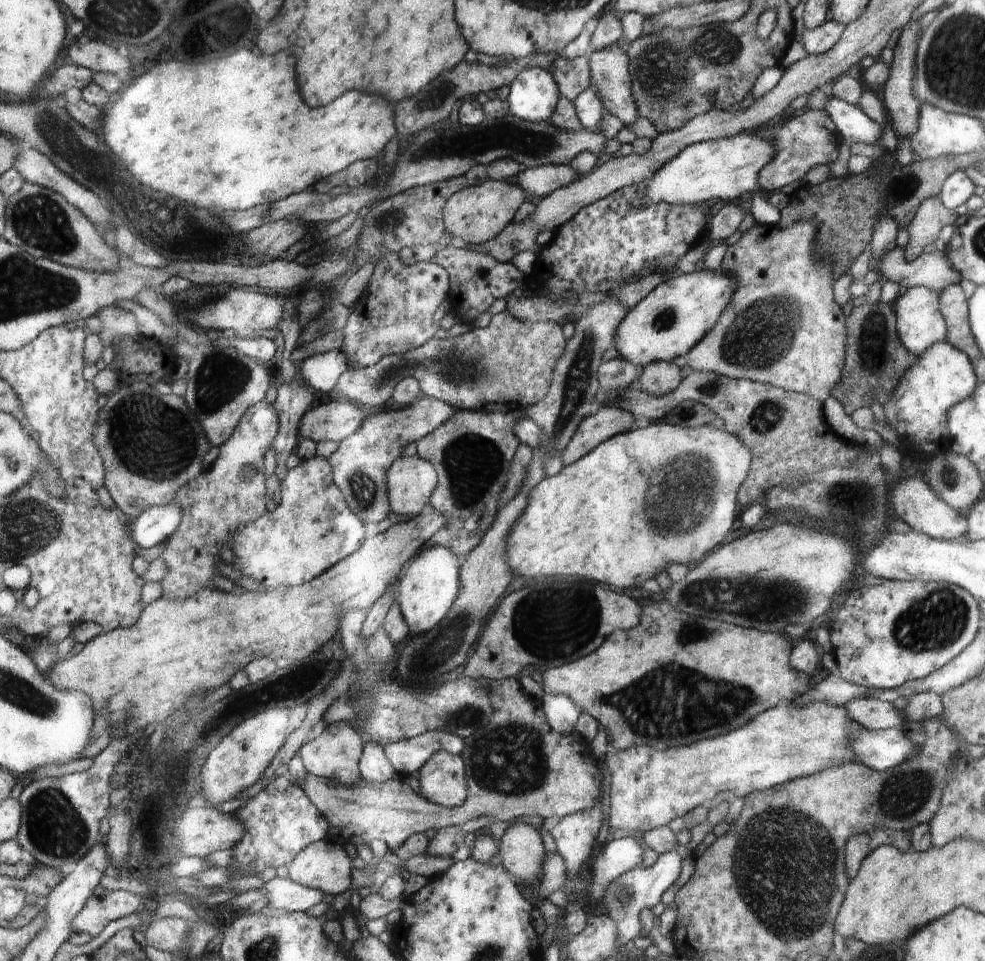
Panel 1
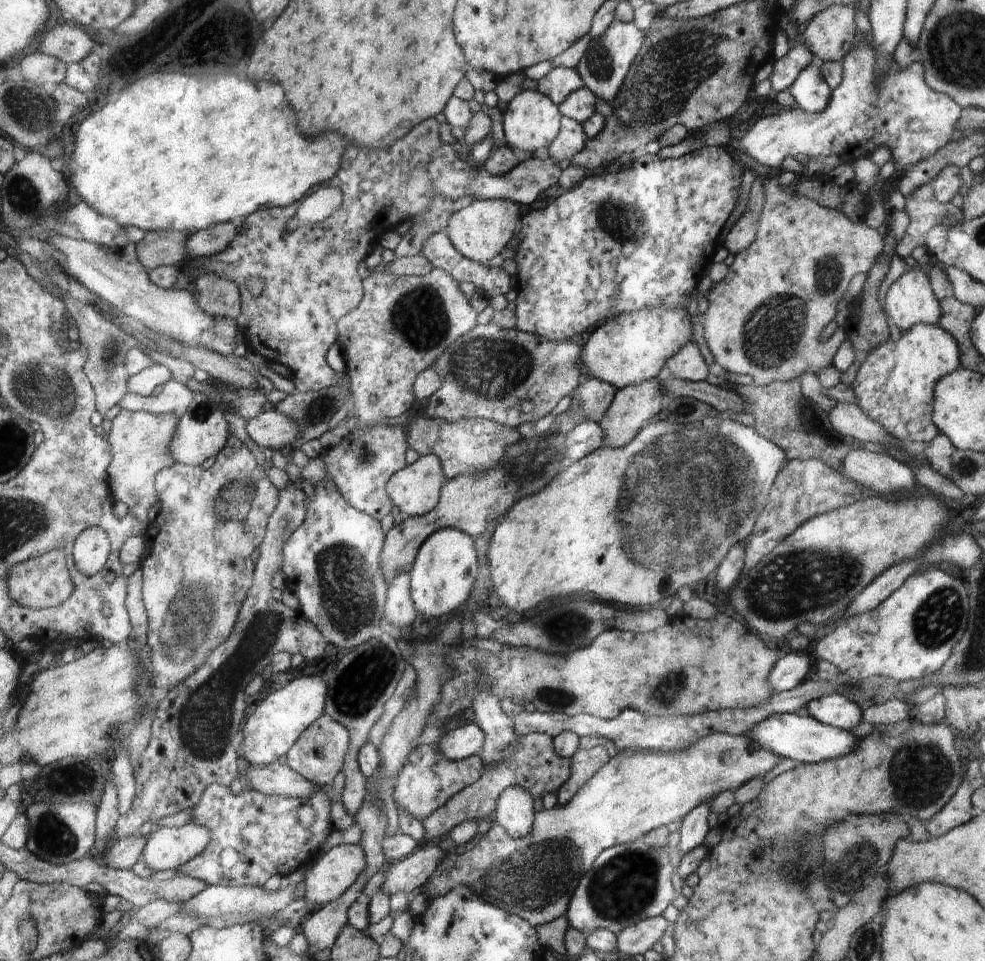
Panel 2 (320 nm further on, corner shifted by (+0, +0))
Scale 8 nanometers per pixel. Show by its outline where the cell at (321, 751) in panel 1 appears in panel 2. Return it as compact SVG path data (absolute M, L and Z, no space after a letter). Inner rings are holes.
M323 714L301 734L300 740L286 753L286 765L302 775L302 778L328 789L336 774L342 770L348 742L349 736L346 727L342 726L342 723L332 720L327 714Z

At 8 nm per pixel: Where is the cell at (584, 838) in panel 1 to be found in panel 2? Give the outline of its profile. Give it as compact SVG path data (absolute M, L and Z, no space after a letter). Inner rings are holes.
M602 744L591 749L578 748L570 760L572 760L571 777L557 790L557 804L560 806L568 804L610 760L610 757L605 745Z

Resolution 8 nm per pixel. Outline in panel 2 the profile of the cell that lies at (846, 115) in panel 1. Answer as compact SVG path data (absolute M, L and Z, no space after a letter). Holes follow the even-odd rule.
M817 62L808 63L789 90L798 107L809 113L822 112L828 106L833 91L826 84Z

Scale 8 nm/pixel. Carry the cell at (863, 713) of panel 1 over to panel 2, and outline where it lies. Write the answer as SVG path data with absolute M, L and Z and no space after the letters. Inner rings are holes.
M841 694L817 698L806 704L809 716L828 726L849 731L863 718L862 708Z

